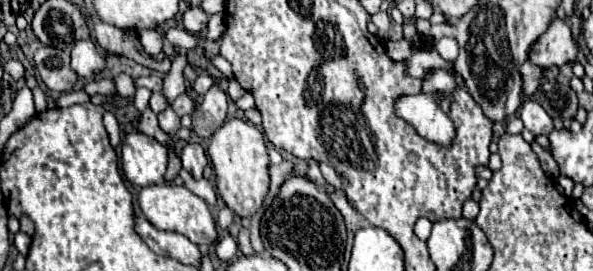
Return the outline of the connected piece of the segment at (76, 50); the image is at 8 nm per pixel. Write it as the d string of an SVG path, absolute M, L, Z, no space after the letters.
M83 39L77 41L71 49L71 69L79 75L79 77L93 77L95 73L99 73L105 67L105 57L97 51L95 43L91 39Z

